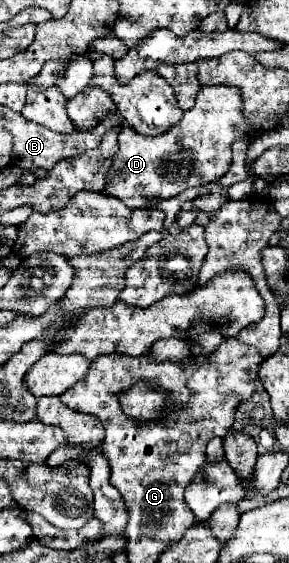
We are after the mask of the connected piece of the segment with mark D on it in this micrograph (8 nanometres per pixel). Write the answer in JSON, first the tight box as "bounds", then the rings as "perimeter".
{"bounds":[106,86,252,206],"perimeter":[[[202,86],[196,96],[194,108],[186,110],[178,124],[166,130],[160,136],[144,136],[138,134],[130,126],[122,126],[118,132],[118,152],[112,160],[110,172],[106,176],[106,194],[112,194],[126,202],[128,206],[148,206],[148,200],[154,198],[172,198],[186,188],[202,186],[206,182],[218,180],[222,174],[228,172],[232,162],[232,144],[240,138],[252,138],[252,130],[248,126],[248,118],[242,112],[242,94],[240,88],[234,86]]]}

